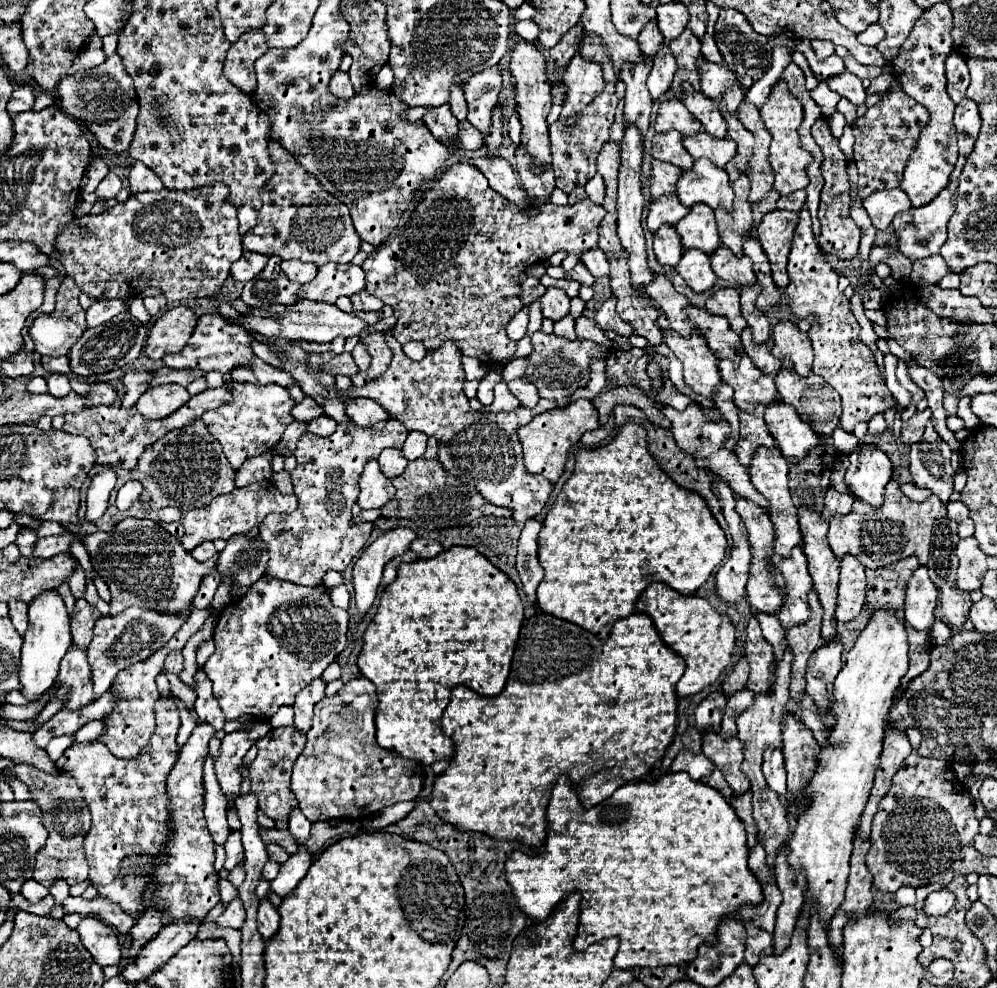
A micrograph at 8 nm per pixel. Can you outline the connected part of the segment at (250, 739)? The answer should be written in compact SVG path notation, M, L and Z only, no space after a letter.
M255 722L251 730L231 732L223 738L219 758L215 762L215 772L219 776L219 784L225 796L229 794L239 796L239 784L241 784L239 766L243 764L243 756L253 746L253 742L263 738L269 730L271 730L269 722Z

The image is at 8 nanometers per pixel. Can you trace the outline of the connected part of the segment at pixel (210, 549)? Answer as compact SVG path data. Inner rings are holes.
M203 542L203 544L199 544L199 548L193 548L189 554L195 558L195 560L208 560L216 553L215 546L213 542Z

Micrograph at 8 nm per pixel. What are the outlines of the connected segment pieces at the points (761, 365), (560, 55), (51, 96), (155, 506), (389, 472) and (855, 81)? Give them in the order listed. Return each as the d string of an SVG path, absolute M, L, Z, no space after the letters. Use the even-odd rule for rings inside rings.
M747 328L741 334L743 340L743 350L745 354L753 360L753 364L767 376L767 374L777 374L781 368L781 360L775 360L775 356L771 354L771 340L767 344L755 344L751 340L751 330Z
M581 22L575 24L575 28L571 28L565 36L561 36L561 40L551 48L551 58L559 64L559 66L567 66L571 56L577 52L577 44L579 38L583 36L583 26Z
M53 92L38 93L35 99L35 106L33 108L33 111L42 110L43 108L46 108L47 106L51 106L55 104L55 102L56 102L55 94Z
M195 420L189 426L171 430L167 436L163 436L161 440L151 444L151 448L147 448L141 454L135 470L117 468L115 474L117 474L117 486L111 492L109 508L99 520L91 522L91 532L99 532L99 530L107 532L127 516L151 518L163 506L175 506L175 508L179 508L183 512L187 512L191 508L201 508L201 506L207 506L215 496L227 494L227 492L231 492L235 488L233 486L233 478L235 478L233 468L227 462L227 458L225 458L225 454L221 450L221 444L207 432L207 428L205 428L205 424L201 420ZM127 480L143 482L143 488L145 488L143 496L147 496L147 502L151 502L149 512L145 512L143 502L137 502L127 512L117 510L115 494Z
M387 448L387 450L383 450L377 460L379 460L381 472L387 478L399 476L405 470L405 466L407 466L407 458L403 456L403 452L399 448Z
M843 72L843 74L837 74L833 78L827 80L829 88L839 92L841 96L845 96L847 100L851 100L855 106L863 106L865 104L865 88L861 84L861 80L857 76L853 76L851 72Z

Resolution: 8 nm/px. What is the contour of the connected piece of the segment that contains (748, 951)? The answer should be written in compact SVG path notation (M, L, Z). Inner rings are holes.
M751 920L745 924L747 930L747 948L745 948L745 962L755 966L759 962L761 952L773 952L773 934L755 926Z

